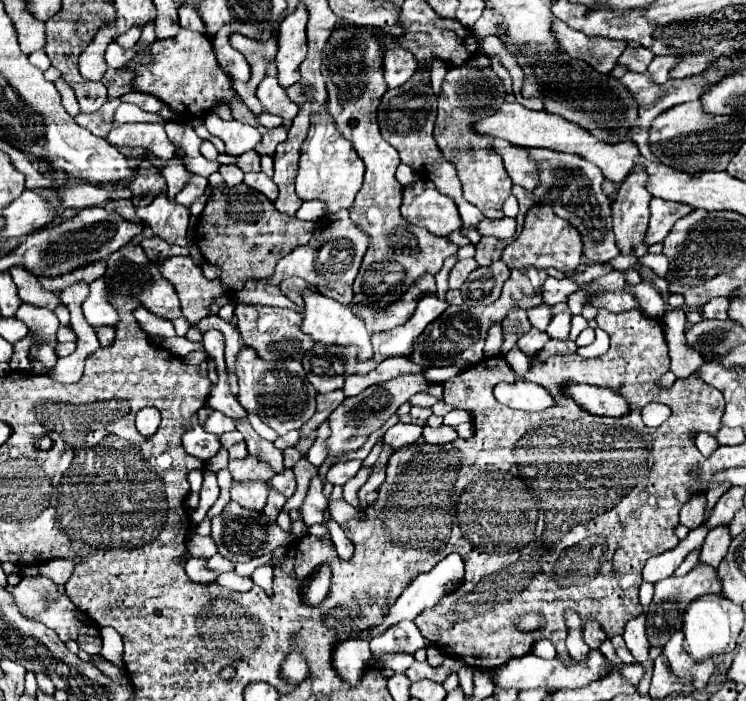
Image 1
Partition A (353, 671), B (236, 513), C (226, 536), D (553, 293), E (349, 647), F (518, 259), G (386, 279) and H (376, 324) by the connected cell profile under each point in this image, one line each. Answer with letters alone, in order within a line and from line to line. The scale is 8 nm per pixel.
A E
B C
D
F
G
H

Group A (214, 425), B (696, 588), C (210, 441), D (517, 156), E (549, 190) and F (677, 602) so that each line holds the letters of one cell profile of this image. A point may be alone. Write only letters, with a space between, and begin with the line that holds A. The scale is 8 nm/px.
A
B F
C
D
E

